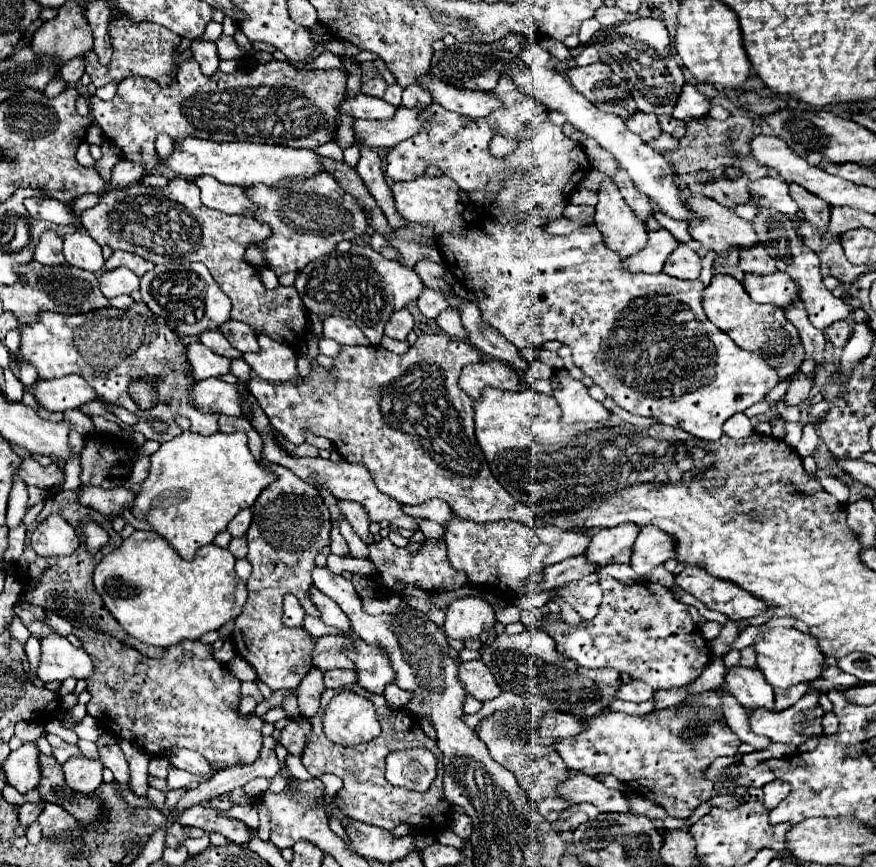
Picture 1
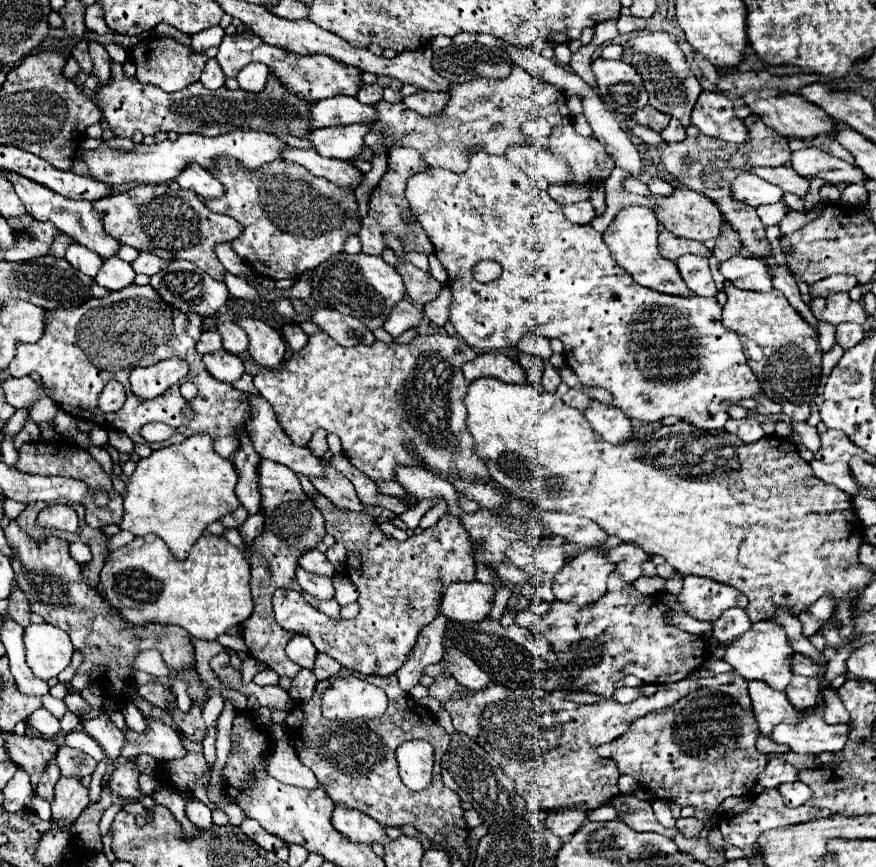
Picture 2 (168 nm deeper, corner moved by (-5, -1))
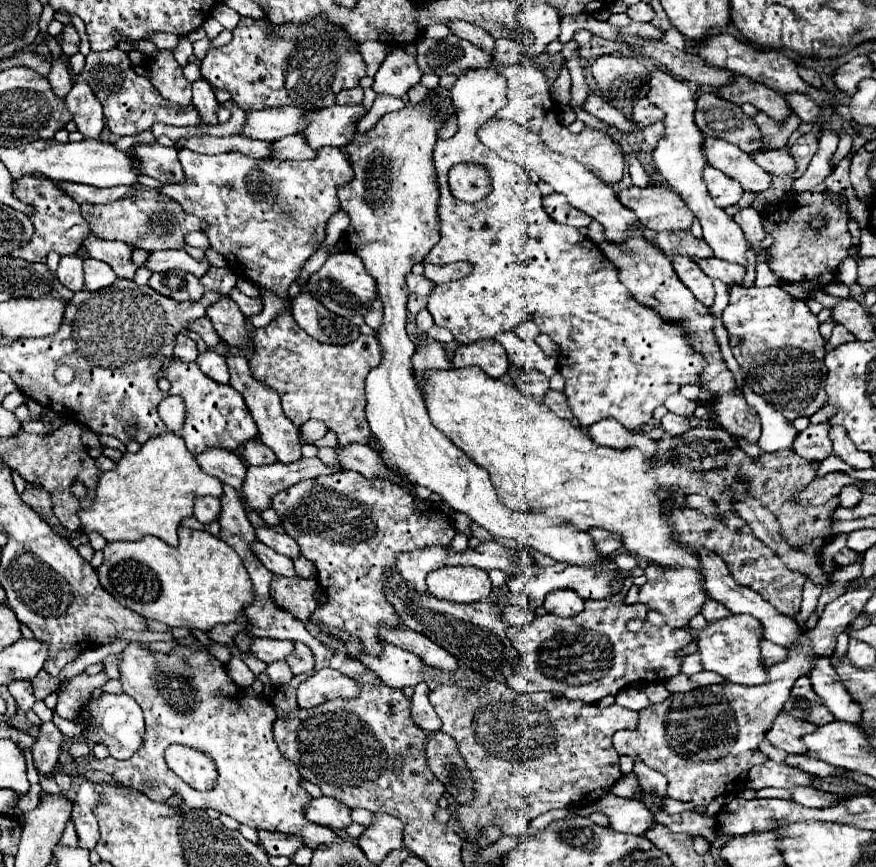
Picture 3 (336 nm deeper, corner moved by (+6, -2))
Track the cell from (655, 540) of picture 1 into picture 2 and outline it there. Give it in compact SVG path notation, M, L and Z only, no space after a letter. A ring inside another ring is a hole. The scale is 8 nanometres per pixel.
M622 543L618 547L606 549L604 555L610 563L616 565L616 571L626 583L634 583L642 575L642 563L650 559L640 551L640 547L632 547L632 543Z

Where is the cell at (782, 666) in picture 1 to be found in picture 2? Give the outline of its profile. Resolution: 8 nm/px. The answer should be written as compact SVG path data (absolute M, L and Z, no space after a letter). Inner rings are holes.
M758 621L754 623L746 633L734 637L730 643L726 643L726 653L724 661L744 679L752 681L764 681L776 691L784 691L792 679L790 663L788 659L792 657L792 647L788 647L788 639L784 635L784 629L778 623L772 621Z

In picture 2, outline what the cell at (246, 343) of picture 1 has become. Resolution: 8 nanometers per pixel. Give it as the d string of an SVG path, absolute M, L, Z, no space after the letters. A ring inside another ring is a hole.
M220 321L218 323L218 331L222 335L222 347L226 351L236 353L236 355L240 355L240 353L246 351L248 339L246 339L244 331L240 327L236 327L234 321Z

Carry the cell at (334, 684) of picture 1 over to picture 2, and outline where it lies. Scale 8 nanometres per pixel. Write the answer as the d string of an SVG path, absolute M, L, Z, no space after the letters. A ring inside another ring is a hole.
M318 653L318 655L316 655L316 665L314 665L312 673L316 675L316 679L322 681L322 679L336 677L336 675L340 673L340 669L342 669L342 665L336 663L336 659L332 659L332 657L324 655L324 653Z

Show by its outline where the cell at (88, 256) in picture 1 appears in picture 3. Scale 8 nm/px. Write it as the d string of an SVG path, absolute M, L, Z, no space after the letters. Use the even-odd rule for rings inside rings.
M77 254L61 256L59 268L57 268L57 278L65 288L69 288L73 292L83 290L83 258Z

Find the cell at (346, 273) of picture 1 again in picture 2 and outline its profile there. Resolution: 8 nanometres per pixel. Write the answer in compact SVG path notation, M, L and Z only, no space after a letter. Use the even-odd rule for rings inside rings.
M336 253L332 259L324 261L314 277L312 277L312 305L314 307L332 307L340 311L342 315L352 315L360 319L370 331L384 325L384 319L388 319L390 309L404 299L404 283L400 273L388 265L382 257L372 257L366 253L348 255L348 253Z

